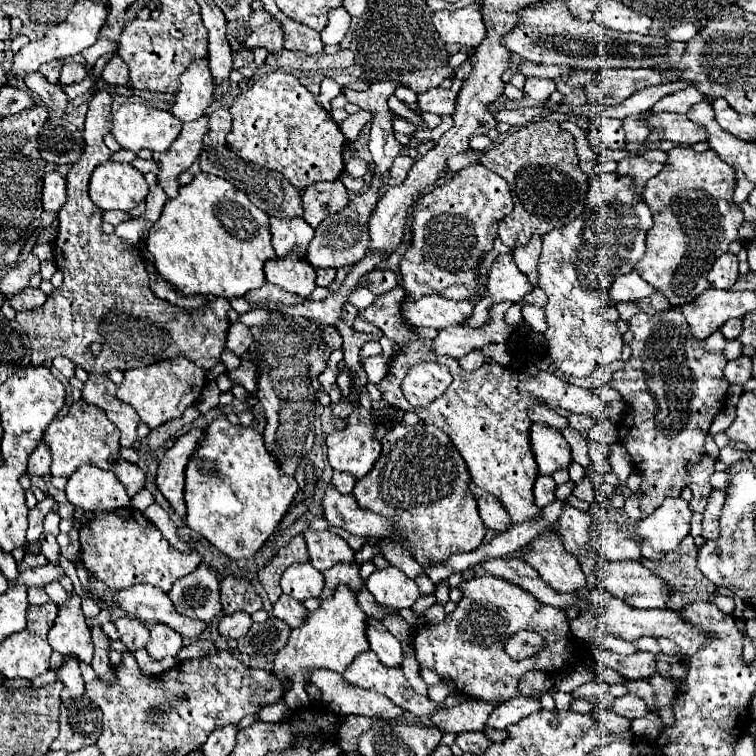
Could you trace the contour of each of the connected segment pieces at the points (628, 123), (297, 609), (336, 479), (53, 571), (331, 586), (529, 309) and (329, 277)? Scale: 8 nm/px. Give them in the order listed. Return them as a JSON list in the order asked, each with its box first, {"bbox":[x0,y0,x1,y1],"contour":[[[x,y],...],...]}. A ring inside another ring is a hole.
[{"bbox":[623,116,649,144],"contour":[[[637,116],[625,118],[625,120],[623,120],[623,128],[625,128],[625,134],[627,134],[627,142],[629,142],[629,144],[641,144],[641,142],[645,142],[645,138],[649,136],[647,126],[645,126]]]},{"bbox":[273,594,309,628],"contour":[[[281,594],[279,600],[273,604],[273,614],[281,620],[285,620],[291,628],[303,626],[309,610],[303,606],[303,602],[297,602],[295,598],[289,598],[287,594]]]},{"bbox":[333,472,355,494],"contour":[[[333,472],[333,486],[337,486],[337,490],[341,494],[351,494],[353,486],[355,486],[355,478],[351,474],[345,474],[345,472]]]},{"bbox":[11,564,63,588],"contour":[[[47,564],[47,566],[37,566],[37,568],[31,568],[31,570],[19,572],[19,578],[15,582],[11,582],[11,584],[13,586],[21,584],[25,588],[45,588],[49,582],[57,580],[61,574],[63,574],[61,566]]]},{"bbox":[319,564,363,600],"contour":[[[335,564],[333,568],[325,570],[325,578],[327,578],[327,586],[325,586],[323,594],[319,596],[319,600],[331,598],[339,584],[347,586],[351,592],[357,592],[363,586],[363,578],[359,576],[357,564]]]},{"bbox":[523,306,547,334],"contour":[[[523,306],[523,318],[535,334],[545,334],[547,322],[545,322],[545,310],[541,306]]]},{"bbox":[315,268,337,286],"contour":[[[317,268],[317,280],[315,280],[315,284],[317,286],[329,286],[335,280],[335,274],[337,274],[335,268]]]}]

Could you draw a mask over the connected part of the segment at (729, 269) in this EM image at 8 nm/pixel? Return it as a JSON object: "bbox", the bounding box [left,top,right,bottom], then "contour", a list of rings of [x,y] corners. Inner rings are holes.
{"bbox":[707,252,739,288],"contour":[[[725,252],[721,258],[717,258],[717,262],[713,264],[713,268],[709,270],[707,280],[711,282],[713,288],[731,288],[739,276],[737,272],[737,256],[731,252]]]}

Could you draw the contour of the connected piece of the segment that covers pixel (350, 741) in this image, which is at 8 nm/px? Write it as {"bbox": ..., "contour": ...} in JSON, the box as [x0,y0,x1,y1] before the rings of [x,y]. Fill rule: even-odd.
{"bbox":[339,716,379,752],"contour":[[[349,716],[341,728],[339,728],[339,746],[343,752],[355,752],[357,740],[361,734],[373,726],[373,722],[379,722],[379,718],[367,718],[367,716]]]}

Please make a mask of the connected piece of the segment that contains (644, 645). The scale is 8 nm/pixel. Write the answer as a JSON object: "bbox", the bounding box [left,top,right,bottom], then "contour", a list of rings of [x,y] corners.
{"bbox":[635,636,660,654],"contour":[[[644,636],[635,642],[639,650],[646,650],[654,654],[660,653],[660,647],[656,638]]]}

